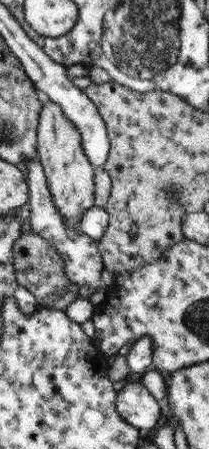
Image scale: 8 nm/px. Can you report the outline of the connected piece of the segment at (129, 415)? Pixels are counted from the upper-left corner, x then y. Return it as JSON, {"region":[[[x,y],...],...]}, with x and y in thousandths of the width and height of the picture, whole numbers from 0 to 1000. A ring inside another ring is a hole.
{"region":[[[612,851],[555,880],[550,909],[608,944],[722,962],[770,935],[770,911],[751,893],[689,857]]]}

